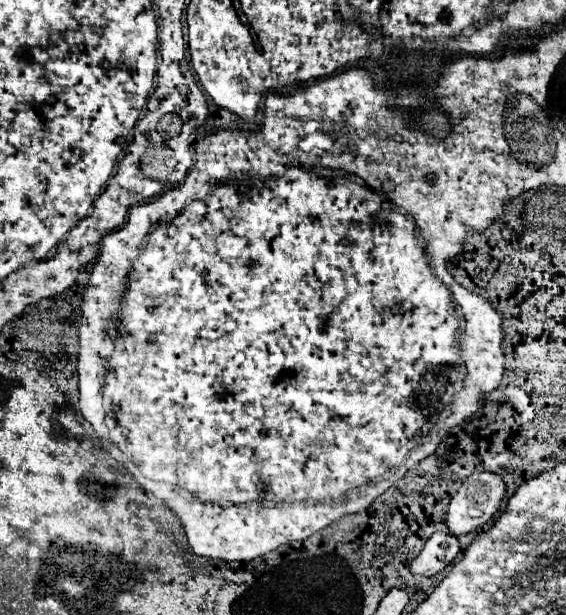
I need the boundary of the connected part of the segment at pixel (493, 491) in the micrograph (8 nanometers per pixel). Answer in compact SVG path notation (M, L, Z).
M474 472L474 474L470 474L462 482L462 486L458 488L456 496L450 500L450 506L448 506L446 524L450 528L450 534L460 536L460 534L482 528L486 522L490 522L500 512L504 496L506 496L506 482L502 480L500 474L496 474L496 472Z

